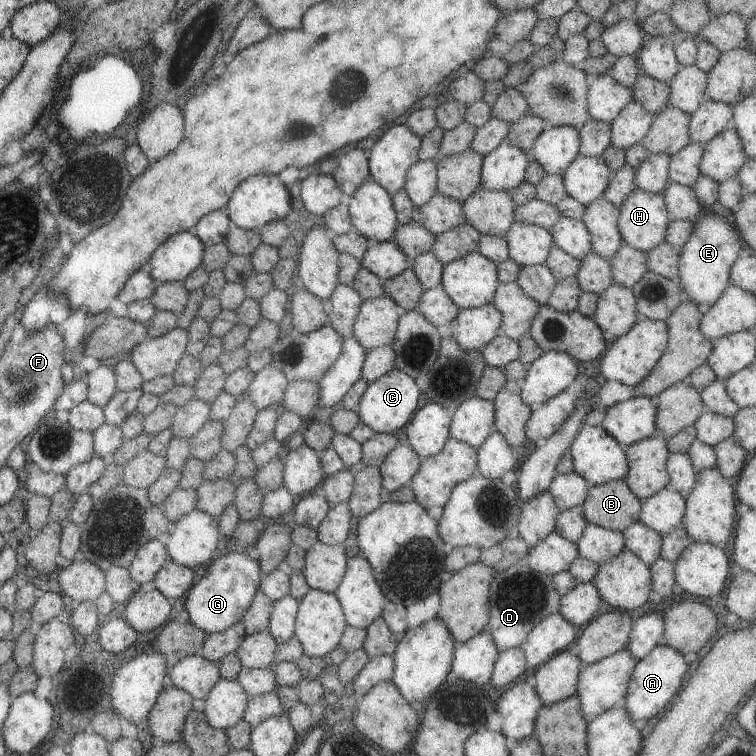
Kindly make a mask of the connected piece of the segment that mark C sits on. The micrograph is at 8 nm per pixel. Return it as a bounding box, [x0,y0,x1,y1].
[353,368,421,434]

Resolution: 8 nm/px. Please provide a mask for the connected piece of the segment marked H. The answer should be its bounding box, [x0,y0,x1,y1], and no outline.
[617,189,671,253]

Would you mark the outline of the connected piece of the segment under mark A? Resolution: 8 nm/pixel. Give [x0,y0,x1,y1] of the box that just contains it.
[620,645,689,722]

